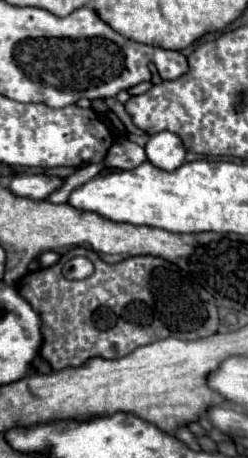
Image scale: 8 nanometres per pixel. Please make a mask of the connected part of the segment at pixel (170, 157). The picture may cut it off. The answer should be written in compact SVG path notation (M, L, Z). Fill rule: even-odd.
M160 131L148 137L148 143L144 145L148 161L164 171L174 171L184 163L186 149L178 135L170 131Z

